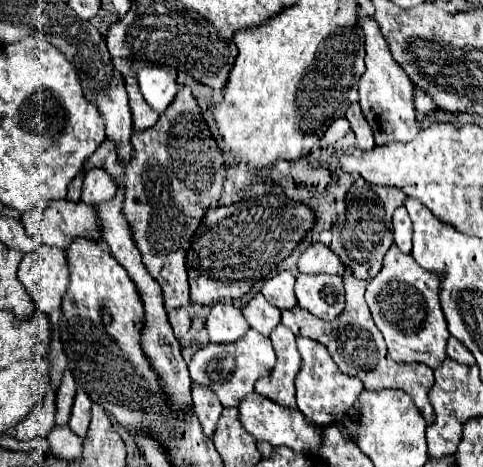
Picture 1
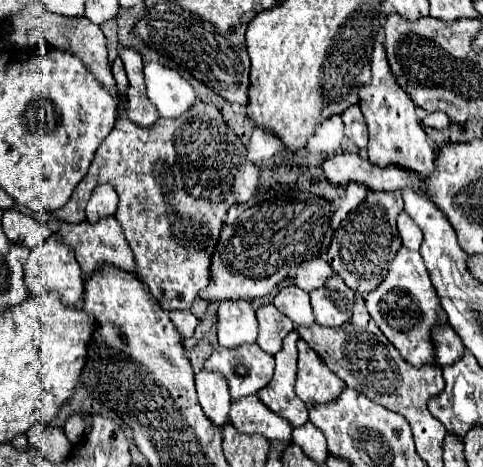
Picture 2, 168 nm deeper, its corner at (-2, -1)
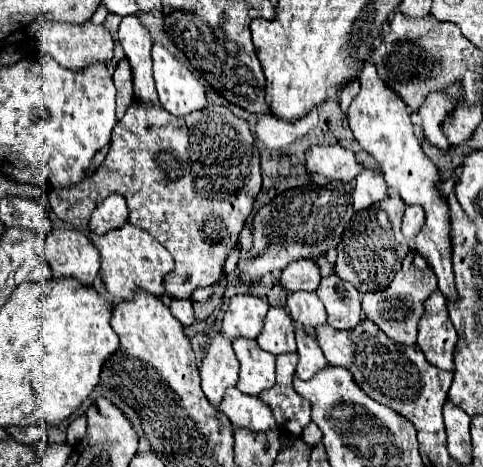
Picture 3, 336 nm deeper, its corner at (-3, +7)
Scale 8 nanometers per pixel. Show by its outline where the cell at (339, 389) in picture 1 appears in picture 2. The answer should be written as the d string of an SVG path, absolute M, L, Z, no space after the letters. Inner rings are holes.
M298 340L298 398L306 404L328 404L330 400L334 402L344 388L346 382L340 380L304 340Z

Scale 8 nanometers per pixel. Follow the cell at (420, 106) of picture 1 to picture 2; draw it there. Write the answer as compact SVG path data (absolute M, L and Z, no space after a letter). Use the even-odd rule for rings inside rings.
M430 112L430 114L426 114L422 124L430 126L430 128L446 128L450 124L450 118L444 112Z

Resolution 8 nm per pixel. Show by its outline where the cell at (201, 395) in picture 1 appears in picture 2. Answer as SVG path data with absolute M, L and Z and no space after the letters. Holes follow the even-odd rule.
M202 370L196 374L196 390L206 418L216 426L224 426L228 422L230 410L230 394L226 380L214 372Z

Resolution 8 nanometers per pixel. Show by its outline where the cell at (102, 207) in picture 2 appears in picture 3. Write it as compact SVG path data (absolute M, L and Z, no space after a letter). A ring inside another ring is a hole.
M109 196L107 200L97 204L97 208L89 220L89 228L91 228L91 232L103 236L109 230L115 230L115 228L121 228L123 224L127 224L127 218L129 218L129 210L127 210L123 196Z

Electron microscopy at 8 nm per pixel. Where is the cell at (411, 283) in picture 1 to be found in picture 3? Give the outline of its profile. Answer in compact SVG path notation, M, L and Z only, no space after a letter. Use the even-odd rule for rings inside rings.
M409 252L407 258L403 260L401 270L397 272L395 280L391 286L383 292L367 292L363 294L363 312L365 316L375 322L391 340L405 344L405 346L415 346L417 342L417 326L423 316L423 302L427 296L437 290L437 280L435 272L427 266L421 254Z

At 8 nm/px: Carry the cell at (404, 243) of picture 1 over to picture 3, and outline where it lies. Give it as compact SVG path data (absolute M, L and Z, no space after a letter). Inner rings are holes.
M407 206L405 216L403 216L403 234L411 240L419 234L425 222L425 212L421 206Z

